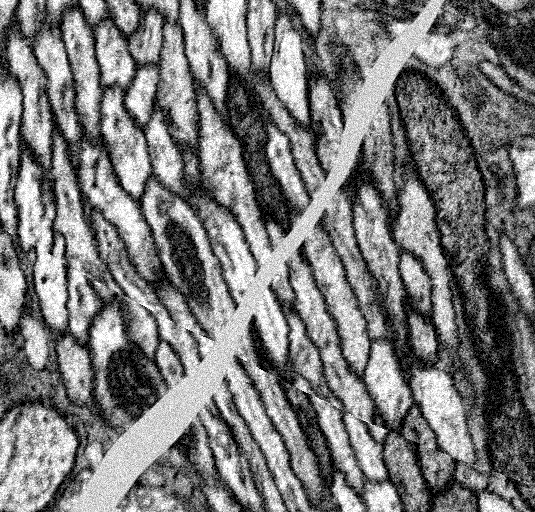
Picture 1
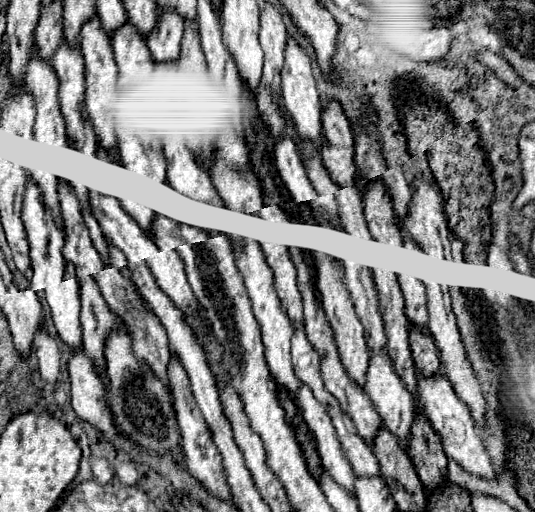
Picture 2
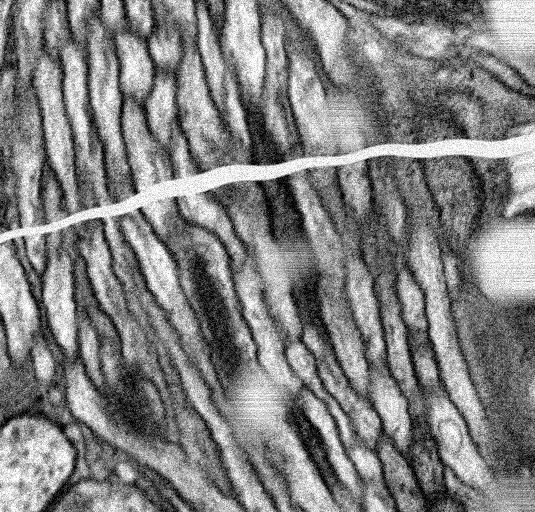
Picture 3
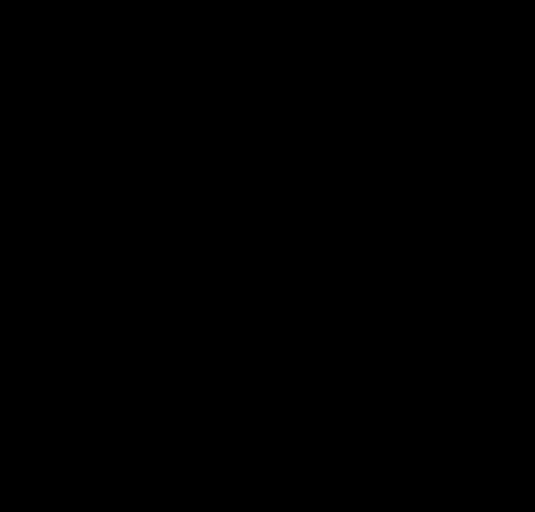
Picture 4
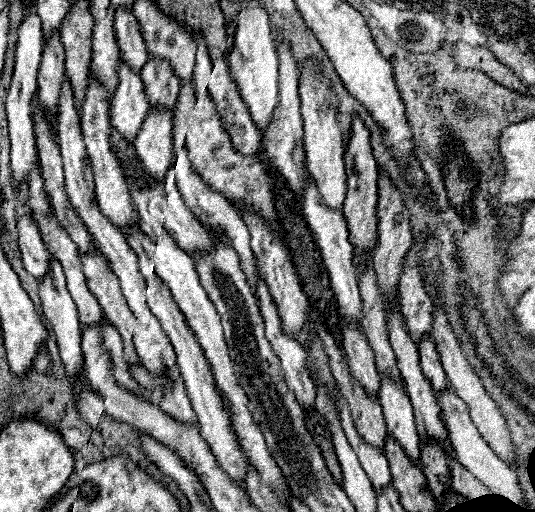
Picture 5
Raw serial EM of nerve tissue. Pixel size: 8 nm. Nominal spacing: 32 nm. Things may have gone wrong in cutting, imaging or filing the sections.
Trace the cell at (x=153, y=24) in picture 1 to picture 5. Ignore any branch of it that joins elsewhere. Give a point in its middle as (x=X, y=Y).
(x=162, y=87)

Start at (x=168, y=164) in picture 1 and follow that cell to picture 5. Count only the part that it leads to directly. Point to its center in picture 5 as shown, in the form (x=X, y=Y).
(x=211, y=208)

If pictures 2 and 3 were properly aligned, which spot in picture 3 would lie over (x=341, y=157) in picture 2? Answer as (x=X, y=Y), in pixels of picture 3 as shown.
(x=353, y=171)

